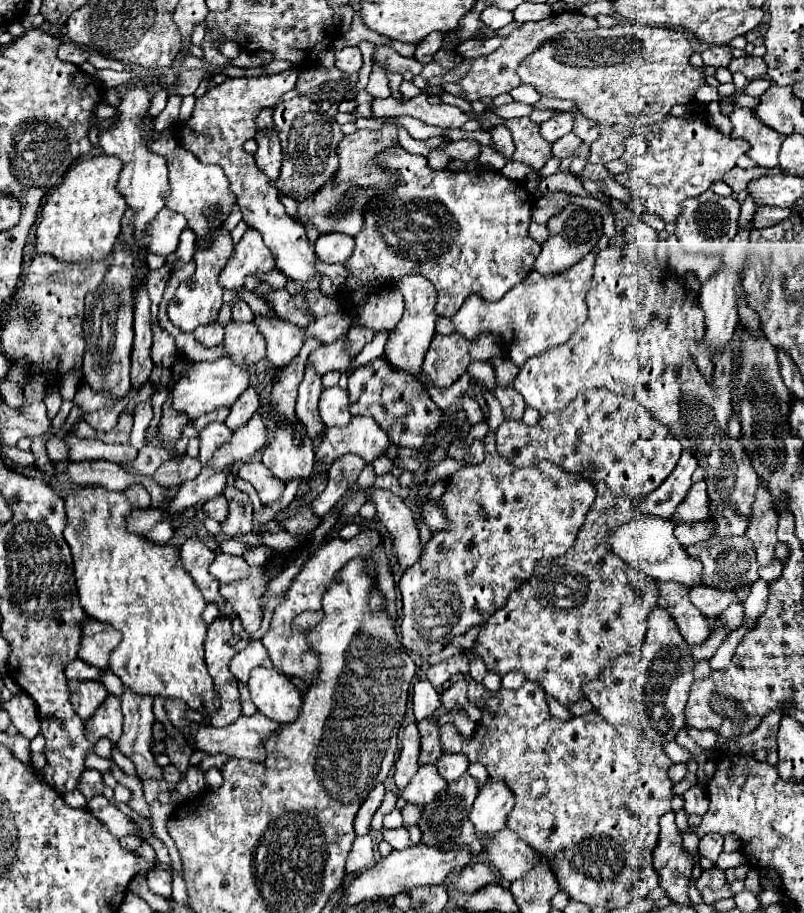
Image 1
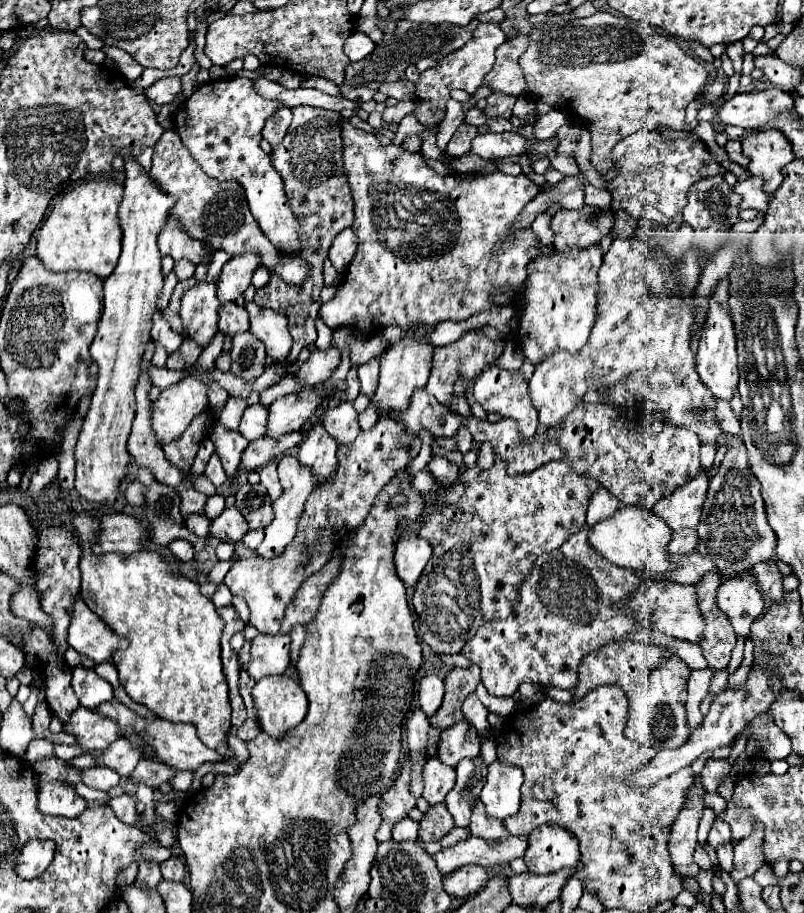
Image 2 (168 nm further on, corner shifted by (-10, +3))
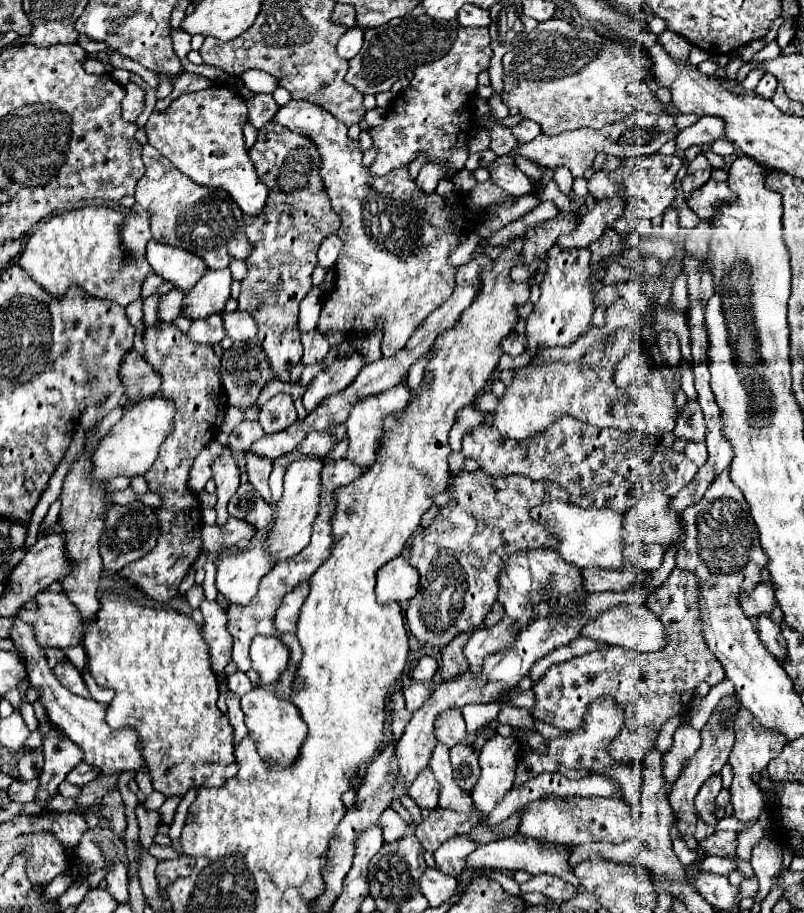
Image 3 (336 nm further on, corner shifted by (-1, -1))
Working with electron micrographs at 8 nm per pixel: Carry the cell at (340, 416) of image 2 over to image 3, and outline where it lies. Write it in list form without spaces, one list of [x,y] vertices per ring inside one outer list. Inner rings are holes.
[[[313,431],[311,435],[307,435],[297,451],[305,457],[317,457],[323,459],[323,455],[327,455],[331,449],[335,447],[335,441],[331,439],[331,435],[327,435],[327,431]]]

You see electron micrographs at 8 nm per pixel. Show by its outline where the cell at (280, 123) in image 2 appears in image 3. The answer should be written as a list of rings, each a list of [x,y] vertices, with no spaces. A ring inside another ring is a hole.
[[[257,93],[251,99],[247,99],[245,103],[247,103],[247,109],[249,109],[249,121],[257,129],[265,127],[273,119],[275,111],[279,109],[279,105],[275,103],[271,93]]]

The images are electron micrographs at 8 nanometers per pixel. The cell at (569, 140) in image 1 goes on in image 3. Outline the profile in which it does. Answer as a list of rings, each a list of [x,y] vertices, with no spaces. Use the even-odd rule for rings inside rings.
[[[497,157],[487,169],[491,173],[491,181],[505,193],[525,195],[531,191],[529,177],[515,167],[515,161],[511,157]]]

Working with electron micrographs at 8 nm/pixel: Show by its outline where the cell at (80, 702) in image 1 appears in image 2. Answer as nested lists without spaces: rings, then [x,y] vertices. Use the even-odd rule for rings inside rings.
[[[72,669],[72,689],[78,695],[80,705],[88,709],[96,709],[98,705],[114,699],[112,685],[98,677],[94,669]]]

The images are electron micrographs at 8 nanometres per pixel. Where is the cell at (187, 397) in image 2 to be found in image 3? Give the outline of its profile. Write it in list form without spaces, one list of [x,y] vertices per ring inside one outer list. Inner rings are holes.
[[[155,397],[149,401],[141,401],[135,407],[127,409],[125,415],[113,425],[105,439],[101,439],[99,447],[93,453],[93,477],[97,481],[109,481],[113,477],[135,477],[145,475],[157,459],[157,451],[163,439],[171,433],[171,419],[175,415],[175,407],[171,407],[169,399]]]

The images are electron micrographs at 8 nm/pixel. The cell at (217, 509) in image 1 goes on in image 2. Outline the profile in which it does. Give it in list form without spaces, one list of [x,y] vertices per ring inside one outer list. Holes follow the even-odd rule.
[[[226,507],[222,515],[218,515],[212,521],[212,527],[210,527],[210,535],[222,541],[238,541],[246,535],[246,531],[248,531],[248,523],[236,507]]]

